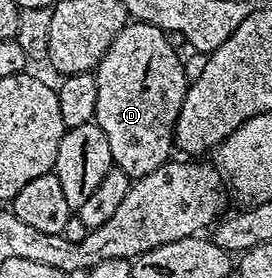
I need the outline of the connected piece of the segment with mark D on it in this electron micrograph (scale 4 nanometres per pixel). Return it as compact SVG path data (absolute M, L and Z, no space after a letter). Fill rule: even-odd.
M126 23L98 62L95 123L107 134L114 168L133 180L159 170L174 151L173 128L183 106L187 76L170 37L153 24Z

